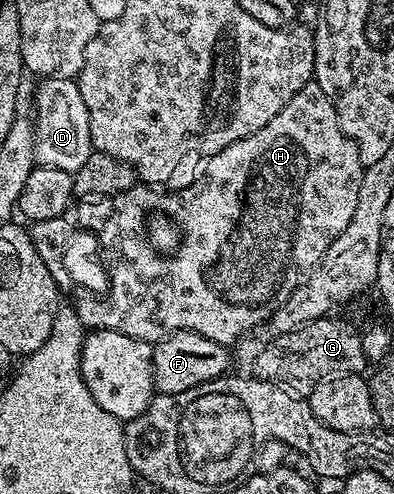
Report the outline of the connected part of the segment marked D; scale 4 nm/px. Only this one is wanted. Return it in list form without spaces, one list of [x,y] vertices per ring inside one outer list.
[[[46,77],[39,83],[42,84],[34,95],[32,110],[35,164],[76,172],[94,150],[88,125],[88,105],[84,105],[84,97],[80,97],[80,89],[74,79]]]

